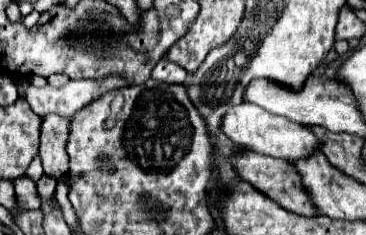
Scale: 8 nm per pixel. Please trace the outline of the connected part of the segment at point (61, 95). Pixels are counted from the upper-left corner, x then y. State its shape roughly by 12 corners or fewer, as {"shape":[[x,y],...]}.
{"shape":[[122,75],[24,87],[34,113],[74,115],[104,93],[126,87]]}

